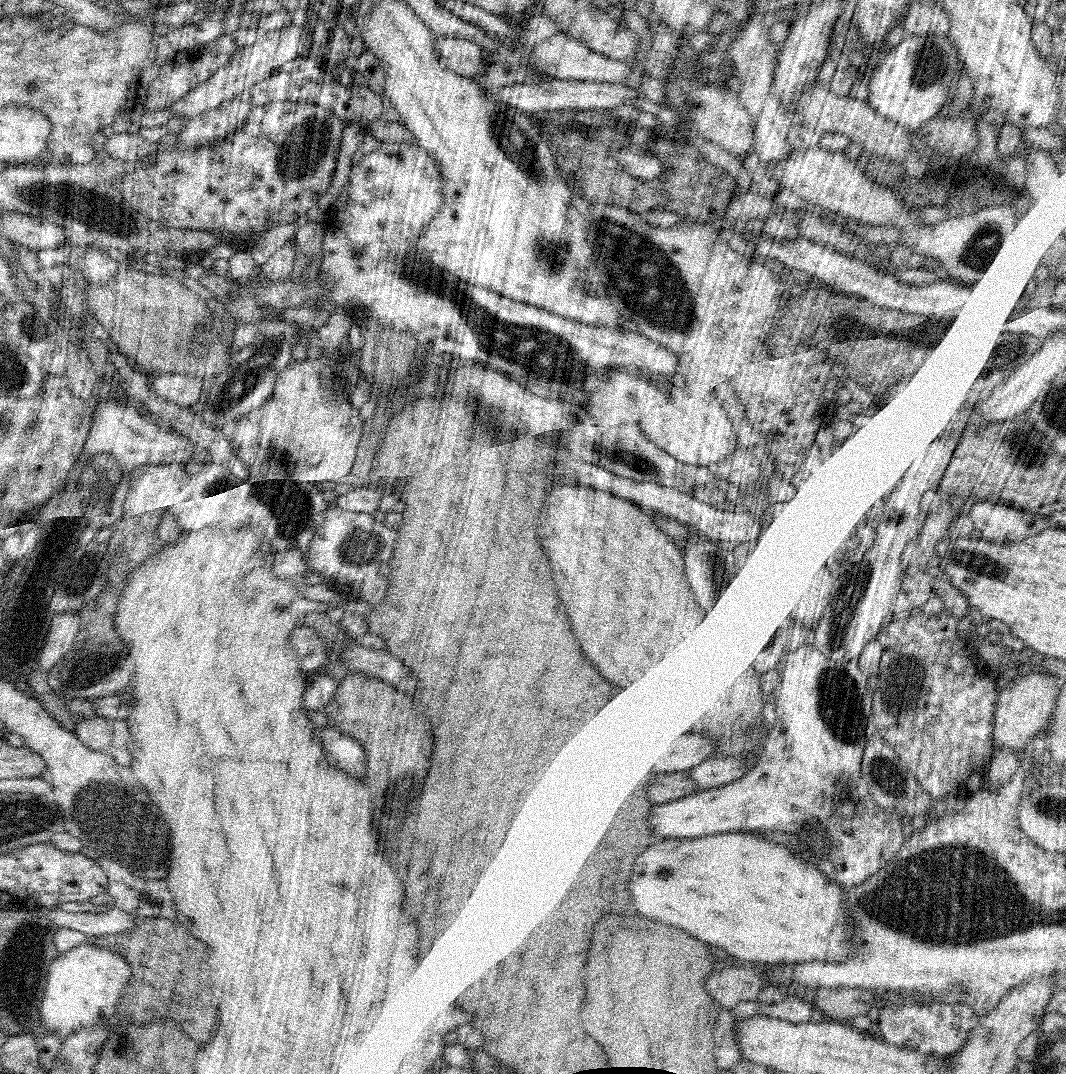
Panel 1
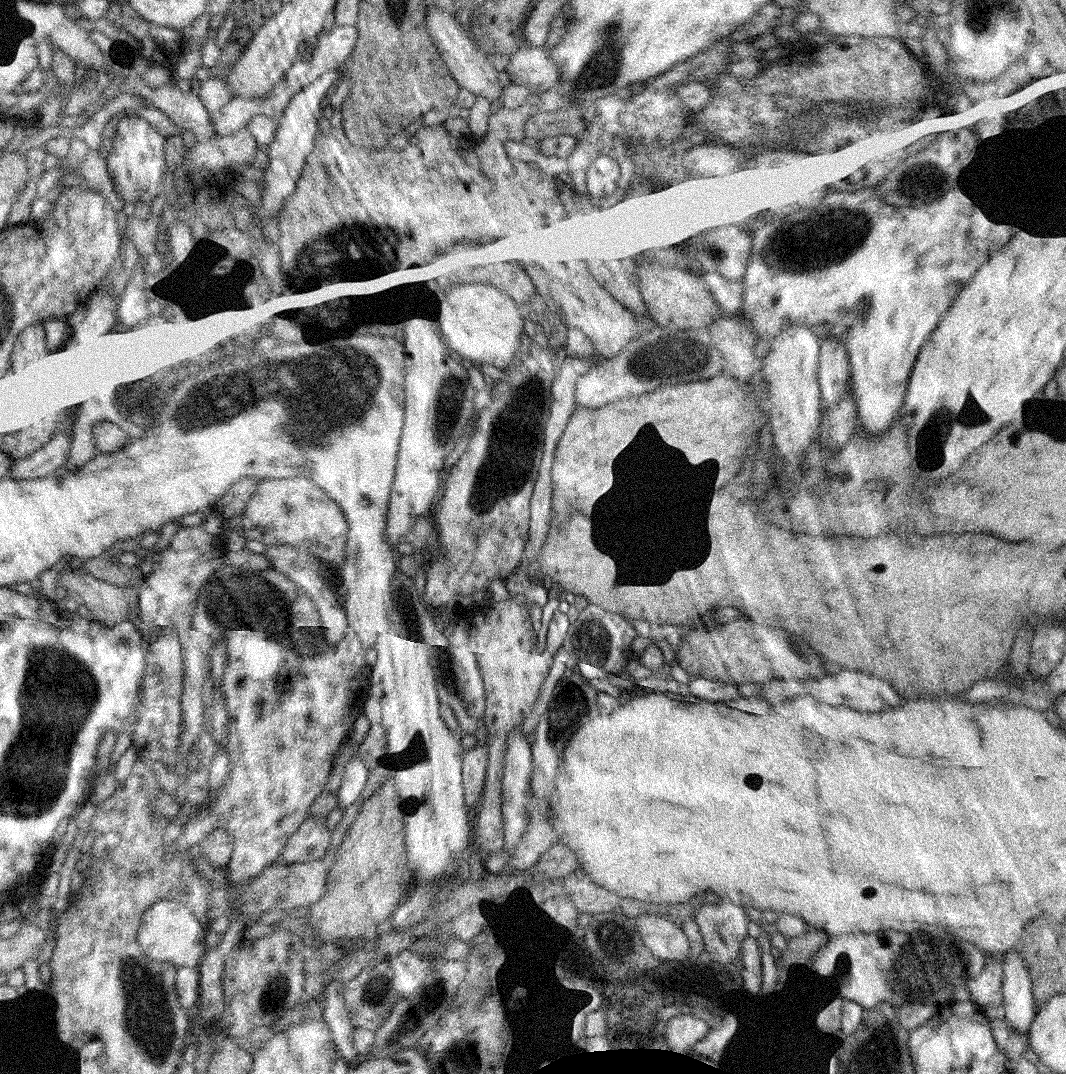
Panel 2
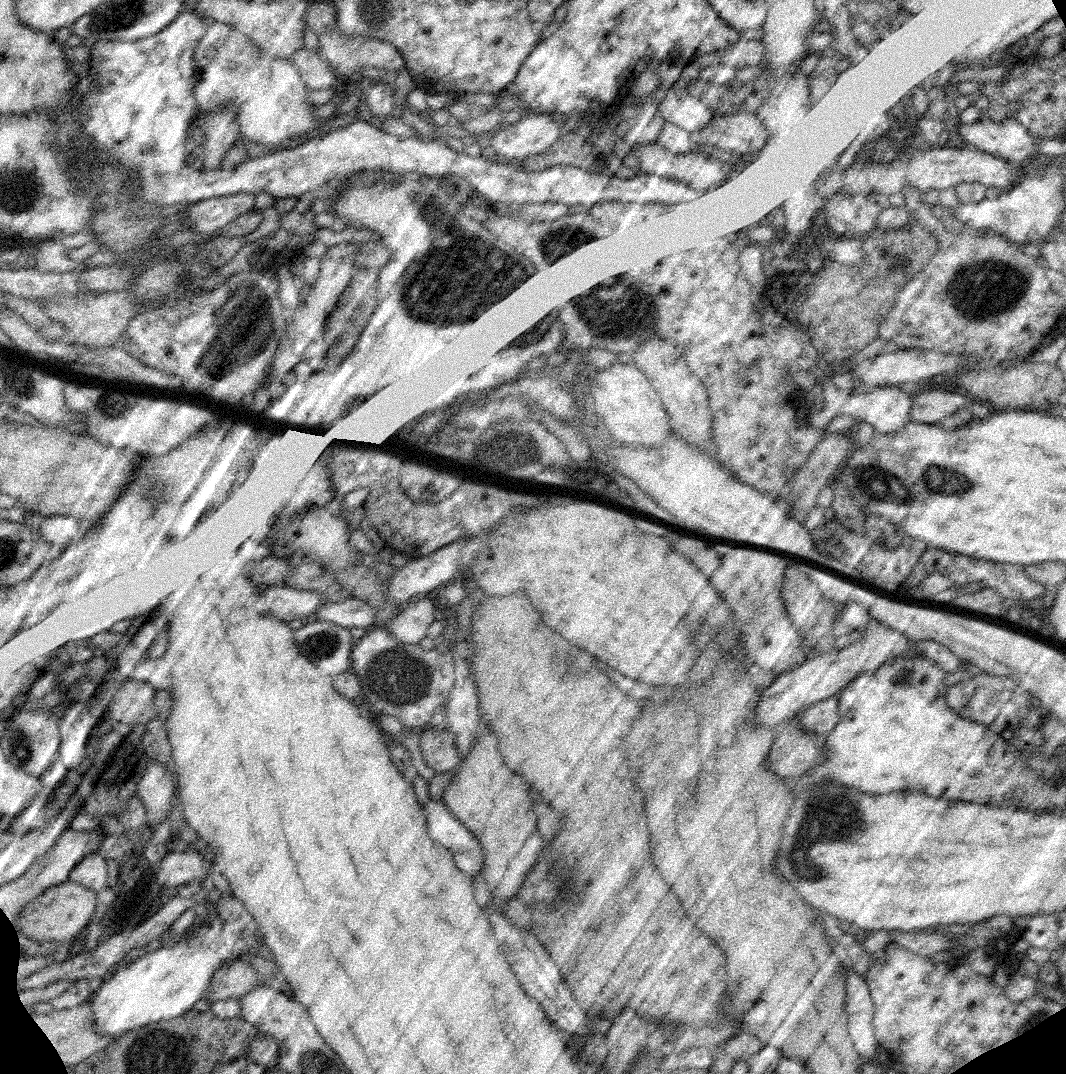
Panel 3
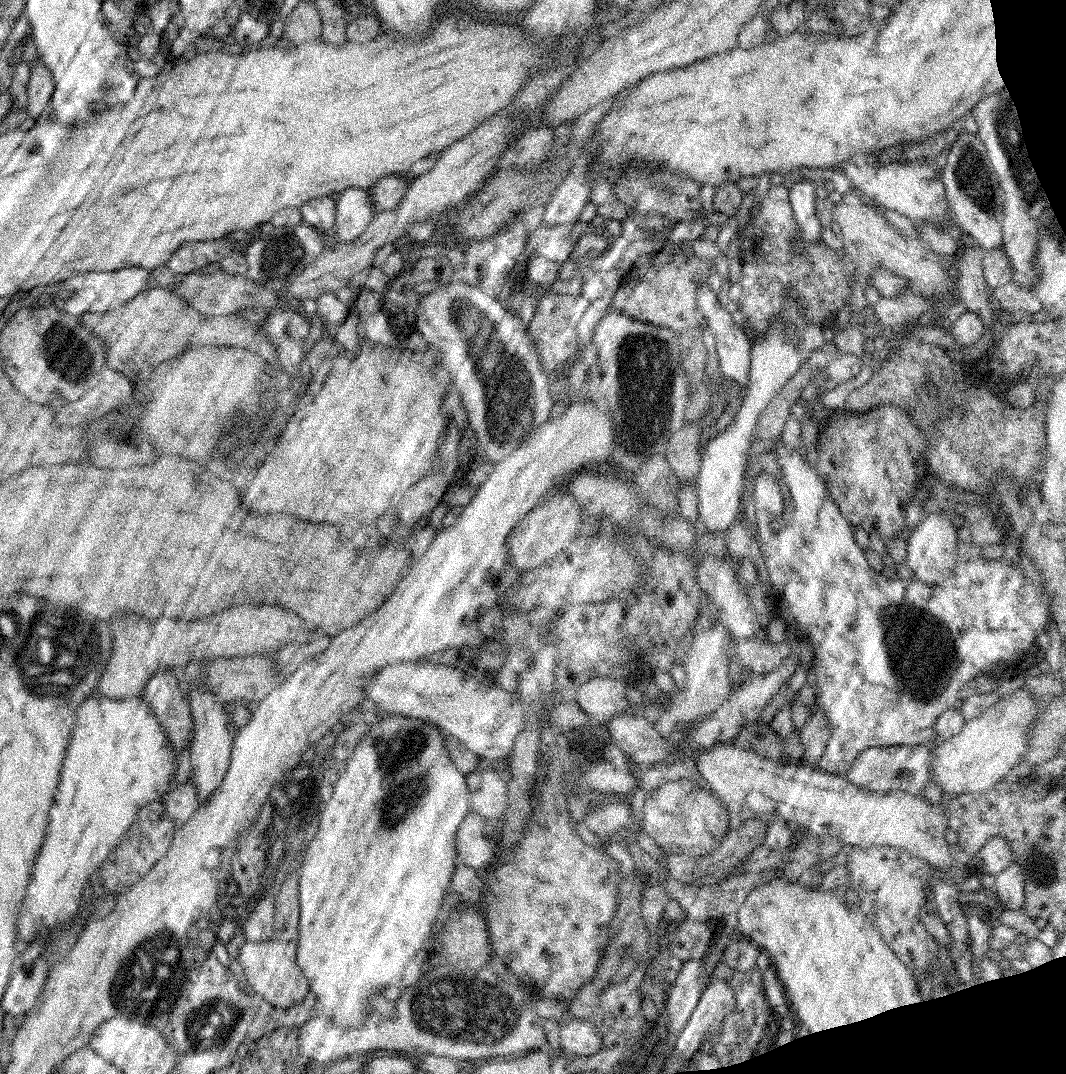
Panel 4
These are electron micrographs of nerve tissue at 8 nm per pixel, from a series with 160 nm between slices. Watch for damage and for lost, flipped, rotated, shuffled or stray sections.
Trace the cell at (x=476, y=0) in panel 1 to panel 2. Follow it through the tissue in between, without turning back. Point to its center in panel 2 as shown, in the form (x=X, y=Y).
(x=30, y=355)

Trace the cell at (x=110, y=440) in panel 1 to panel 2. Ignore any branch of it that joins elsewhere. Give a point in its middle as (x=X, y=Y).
(x=518, y=763)

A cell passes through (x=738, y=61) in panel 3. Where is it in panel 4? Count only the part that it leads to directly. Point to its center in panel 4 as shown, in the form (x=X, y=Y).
(x=813, y=738)

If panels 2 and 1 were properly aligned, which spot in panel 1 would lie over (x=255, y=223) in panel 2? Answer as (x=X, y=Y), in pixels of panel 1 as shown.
(x=677, y=199)

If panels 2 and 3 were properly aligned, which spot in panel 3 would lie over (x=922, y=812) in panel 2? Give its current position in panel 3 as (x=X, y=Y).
(x=442, y=1006)

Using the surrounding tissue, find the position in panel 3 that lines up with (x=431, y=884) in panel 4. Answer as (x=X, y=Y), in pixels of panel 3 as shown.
(x=983, y=425)

